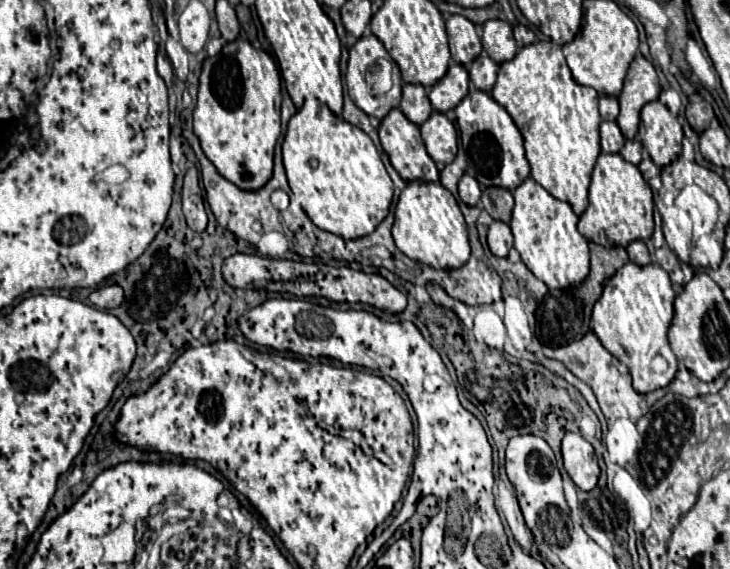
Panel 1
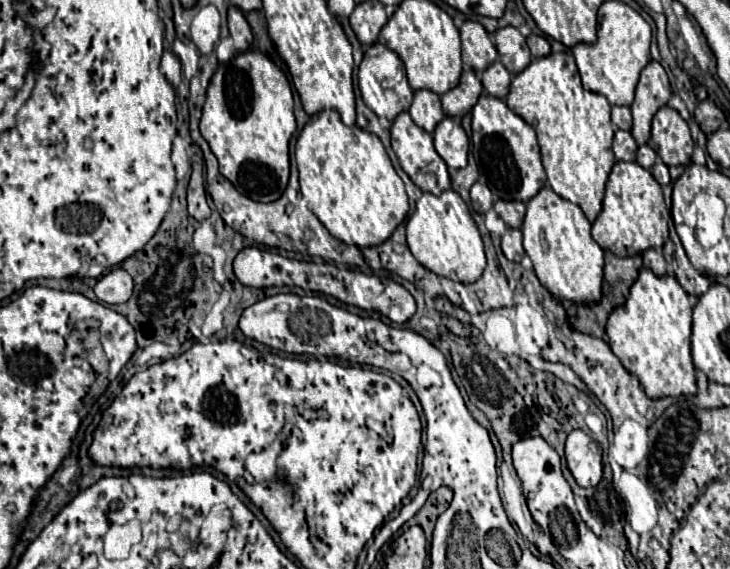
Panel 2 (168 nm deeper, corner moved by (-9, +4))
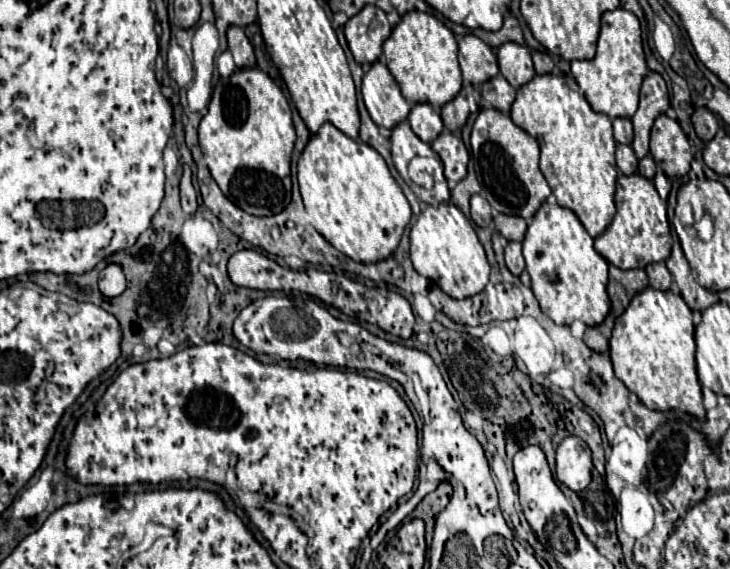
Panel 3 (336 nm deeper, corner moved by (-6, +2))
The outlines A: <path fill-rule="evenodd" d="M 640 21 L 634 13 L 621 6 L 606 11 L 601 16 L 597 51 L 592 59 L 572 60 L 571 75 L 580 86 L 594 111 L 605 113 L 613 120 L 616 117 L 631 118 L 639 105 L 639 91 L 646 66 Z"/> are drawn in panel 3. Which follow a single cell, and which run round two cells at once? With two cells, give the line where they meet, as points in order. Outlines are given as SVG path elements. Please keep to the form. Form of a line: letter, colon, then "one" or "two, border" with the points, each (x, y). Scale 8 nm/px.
A: one

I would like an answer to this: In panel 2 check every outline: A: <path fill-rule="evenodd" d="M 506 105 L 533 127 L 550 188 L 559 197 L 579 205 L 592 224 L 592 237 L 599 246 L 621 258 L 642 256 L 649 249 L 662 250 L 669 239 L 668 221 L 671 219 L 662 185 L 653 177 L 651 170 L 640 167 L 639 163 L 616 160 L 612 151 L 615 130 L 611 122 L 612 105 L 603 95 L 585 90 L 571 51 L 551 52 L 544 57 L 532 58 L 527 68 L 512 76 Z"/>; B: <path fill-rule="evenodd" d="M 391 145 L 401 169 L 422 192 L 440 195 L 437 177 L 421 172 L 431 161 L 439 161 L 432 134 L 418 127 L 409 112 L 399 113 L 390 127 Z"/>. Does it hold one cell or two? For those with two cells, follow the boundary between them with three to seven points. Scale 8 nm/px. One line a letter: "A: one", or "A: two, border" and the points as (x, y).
A: two, border (616, 160), (605, 183), (601, 210), (592, 223)
B: one

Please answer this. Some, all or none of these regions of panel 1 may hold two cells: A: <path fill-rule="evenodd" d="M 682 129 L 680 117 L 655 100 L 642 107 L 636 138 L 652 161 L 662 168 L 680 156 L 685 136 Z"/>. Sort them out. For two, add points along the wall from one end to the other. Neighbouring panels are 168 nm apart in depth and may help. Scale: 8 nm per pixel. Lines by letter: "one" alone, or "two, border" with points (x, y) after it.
A: one

